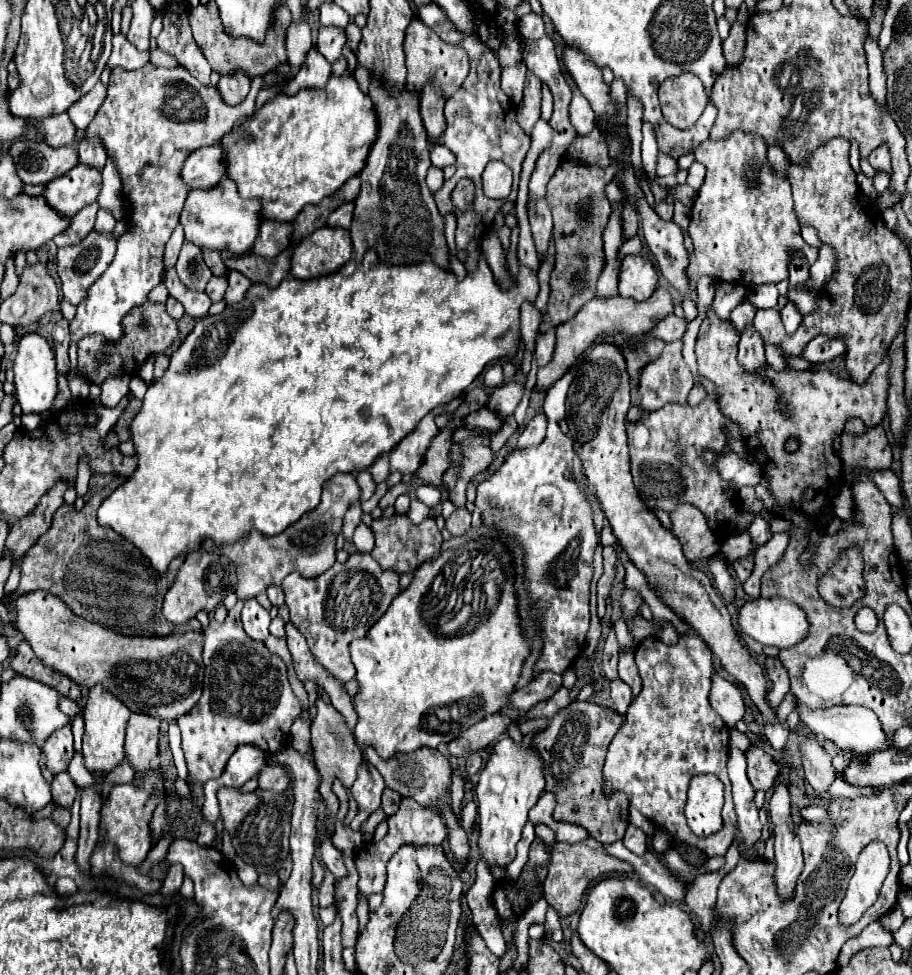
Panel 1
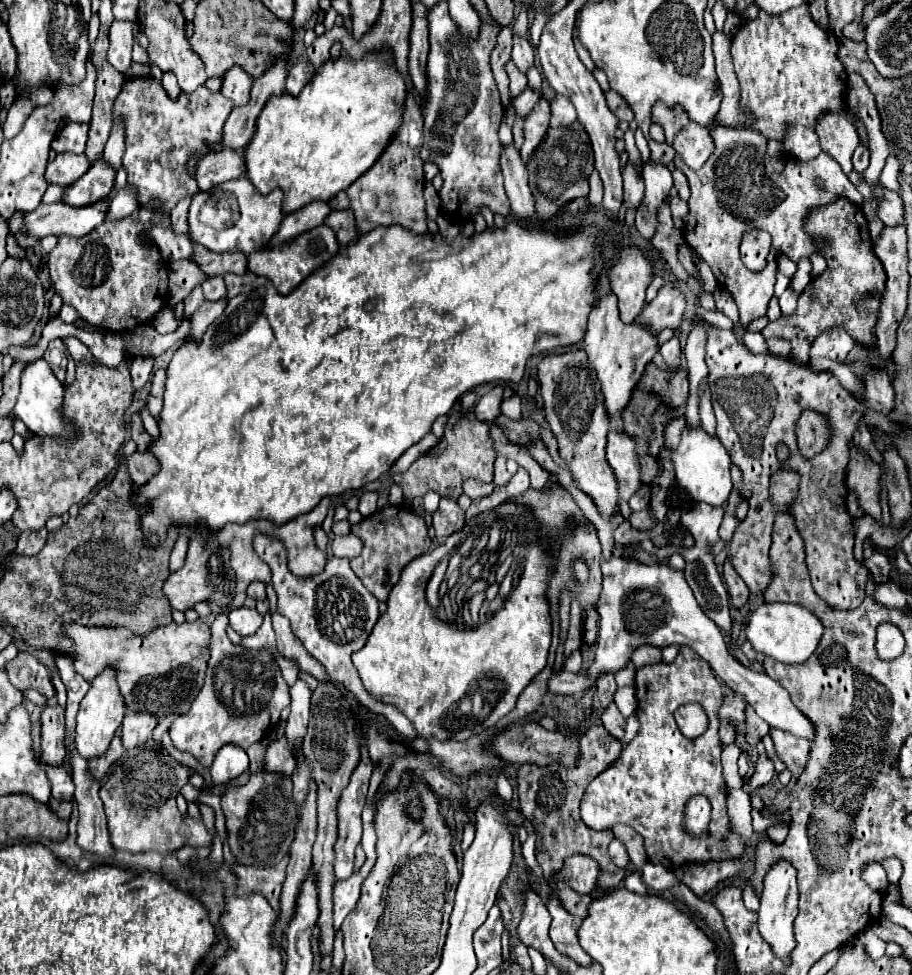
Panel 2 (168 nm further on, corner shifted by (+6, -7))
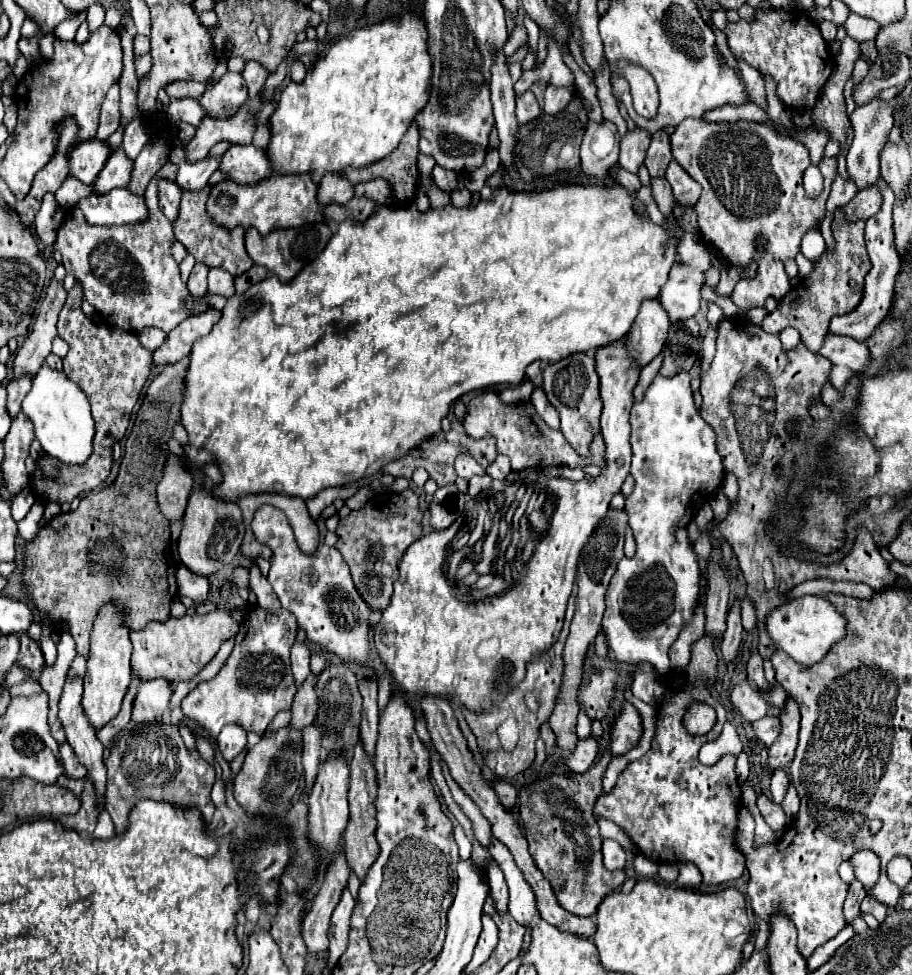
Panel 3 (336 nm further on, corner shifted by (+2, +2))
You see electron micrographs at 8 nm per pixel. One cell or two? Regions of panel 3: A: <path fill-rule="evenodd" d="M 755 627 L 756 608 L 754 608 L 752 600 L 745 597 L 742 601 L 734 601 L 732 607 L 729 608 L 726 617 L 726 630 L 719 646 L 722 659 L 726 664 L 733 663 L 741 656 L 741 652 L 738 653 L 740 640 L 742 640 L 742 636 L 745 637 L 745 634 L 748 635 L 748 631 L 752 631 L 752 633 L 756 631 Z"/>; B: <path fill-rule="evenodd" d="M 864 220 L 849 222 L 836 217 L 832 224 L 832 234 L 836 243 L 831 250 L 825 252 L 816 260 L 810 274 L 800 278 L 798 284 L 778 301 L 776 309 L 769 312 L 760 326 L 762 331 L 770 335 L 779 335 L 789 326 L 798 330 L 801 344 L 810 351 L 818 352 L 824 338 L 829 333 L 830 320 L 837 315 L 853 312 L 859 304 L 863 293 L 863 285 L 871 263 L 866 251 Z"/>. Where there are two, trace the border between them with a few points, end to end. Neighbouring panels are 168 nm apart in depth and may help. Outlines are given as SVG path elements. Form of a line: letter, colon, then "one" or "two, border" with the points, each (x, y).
A: two, border (740, 601), (739, 617), (742, 630), (745, 633)
B: one

